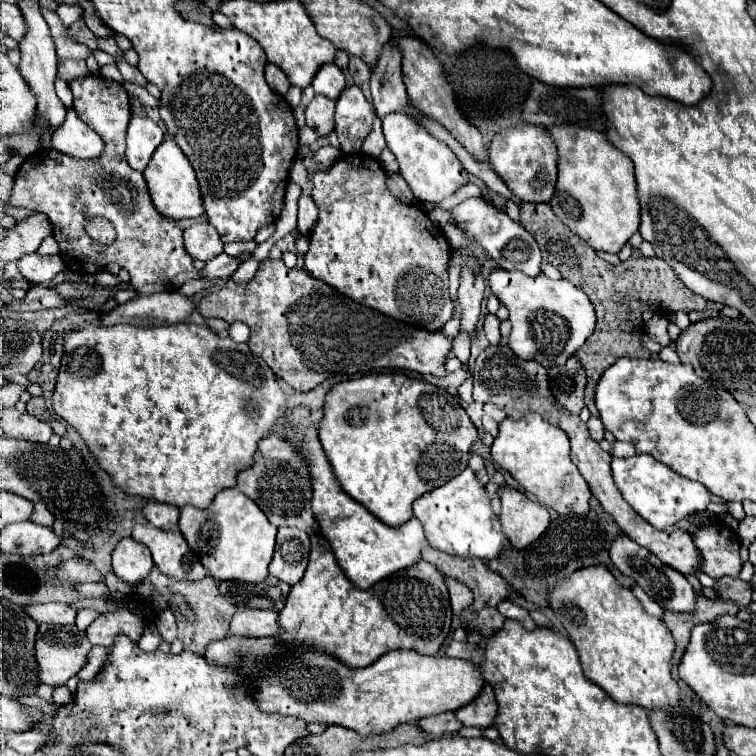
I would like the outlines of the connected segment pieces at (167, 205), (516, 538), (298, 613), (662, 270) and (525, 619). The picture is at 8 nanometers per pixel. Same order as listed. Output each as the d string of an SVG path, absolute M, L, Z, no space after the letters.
M165 139L161 143L161 147L157 147L157 151L153 153L147 169L143 171L145 179L147 179L147 187L151 193L151 199L155 203L155 207L159 207L159 211L165 217L171 217L175 221L185 219L185 217L199 217L205 213L203 207L203 197L201 197L201 187L197 181L197 175L189 163L189 159L185 157L185 153L181 153L181 149L177 147L177 143L173 139Z
M503 487L501 491L501 525L515 549L525 549L537 541L549 527L549 511L539 503L531 501L525 493Z
M313 535L307 571L303 579L291 587L289 597L285 601L285 609L279 613L279 627L281 631L275 635L275 639L281 639L281 643L277 645L279 649L285 649L287 653L311 651L311 649L323 651L333 655L347 667L357 669L371 665L375 661L375 653L387 653L393 649L437 653L451 629L451 605L449 605L449 593L443 575L427 561L419 561L417 565L383 579L381 583L377 583L367 591L355 589L353 583L339 569L327 539L323 535Z
M521 203L521 225L533 235L533 239L539 243L543 259L557 267L573 285L585 291L585 295L591 299L595 313L597 313L597 325L593 335L585 341L585 345L575 353L581 361L585 373L587 373L587 387L585 387L585 405L593 415L599 415L593 391L597 379L603 375L603 371L613 365L621 357L649 357L651 353L641 347L641 313L645 309L653 313L675 313L675 311L705 311L705 309L721 309L721 303L711 303L707 299L701 299L681 279L675 275L675 271L659 257L647 259L639 251L633 251L633 255L627 261L621 261L619 265L609 265L603 261L581 237L573 235L565 223L561 223L551 207L547 203Z
M503 601L503 603L499 605L499 611L501 611L501 615L505 615L507 619L519 621L519 623L521 623L525 629L529 629L529 631L537 629L537 623L531 619L529 611L523 609L523 607L519 607L519 605L515 605L513 601Z

